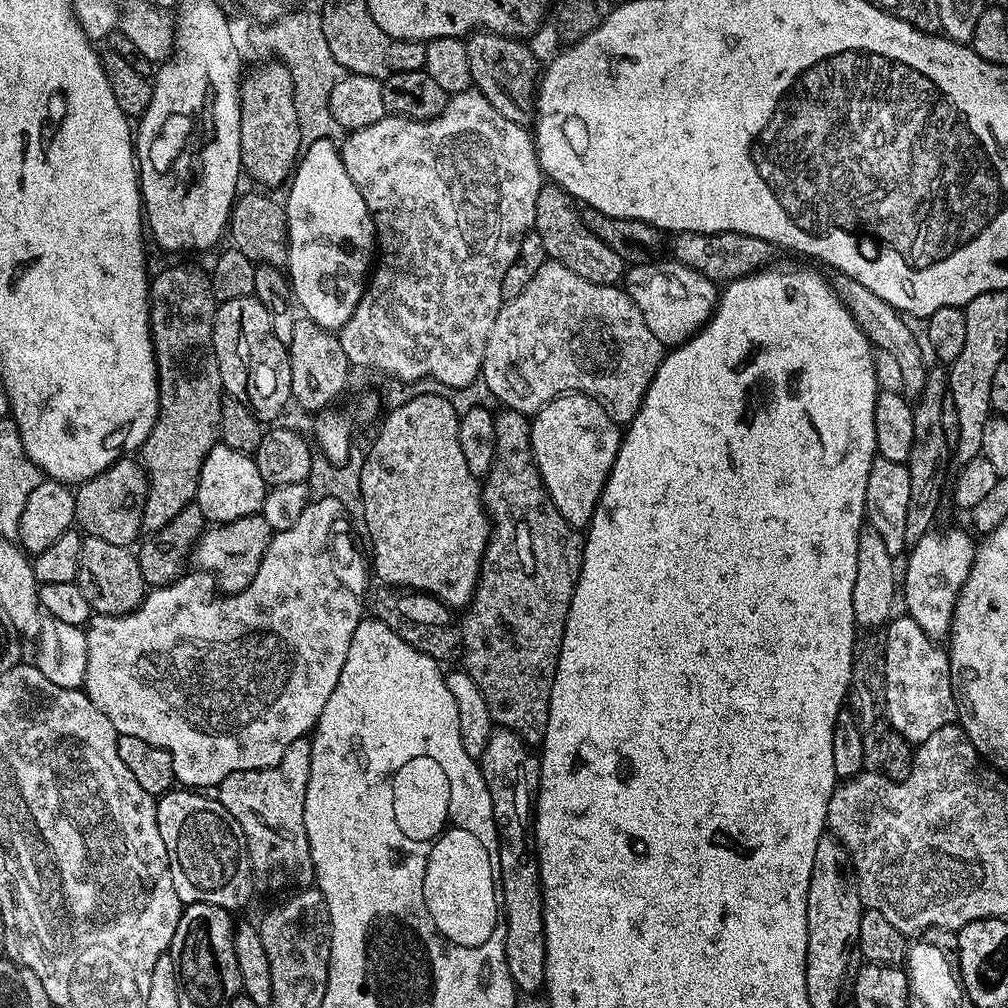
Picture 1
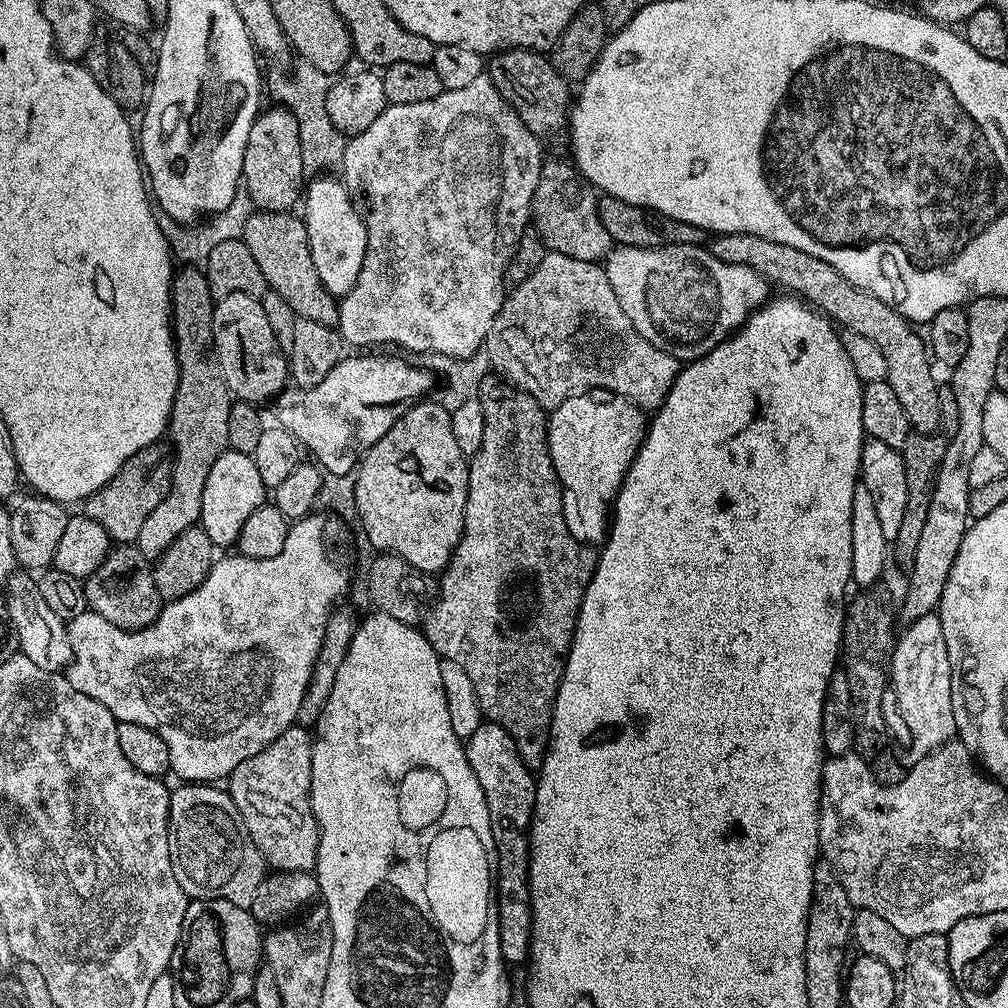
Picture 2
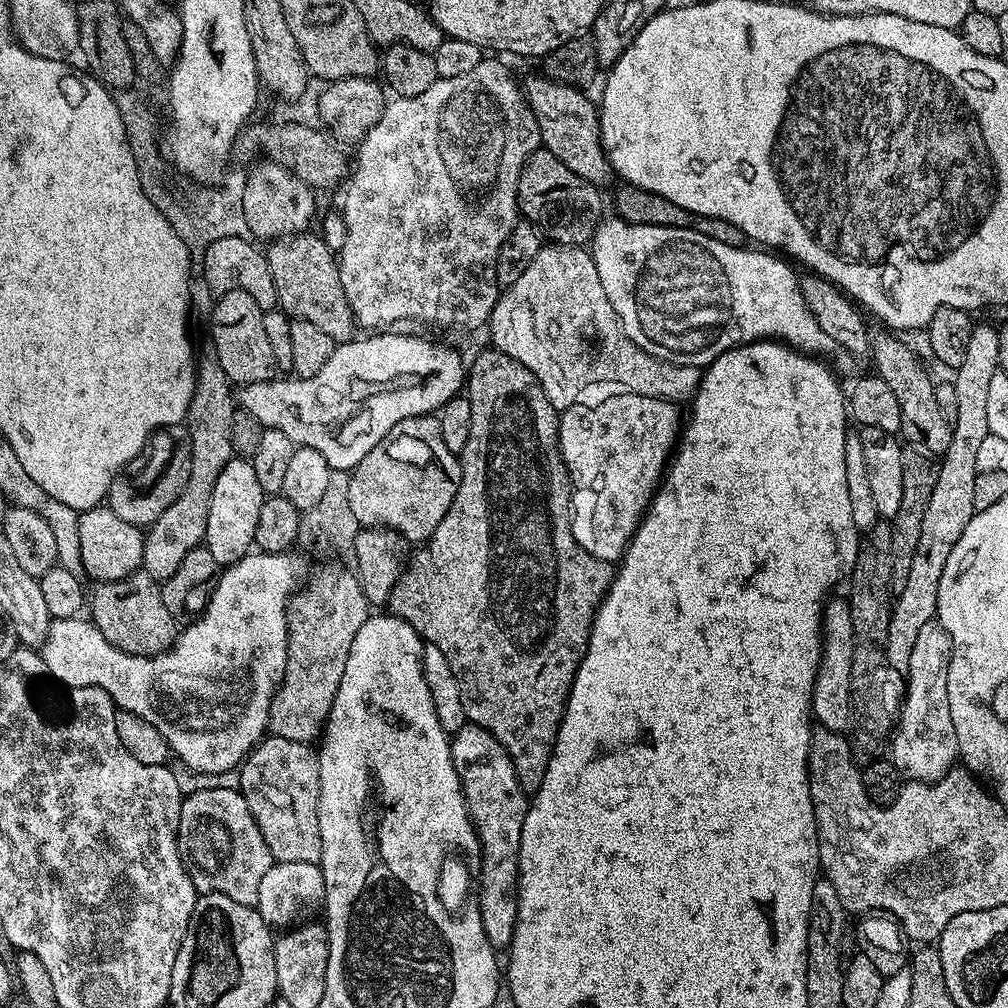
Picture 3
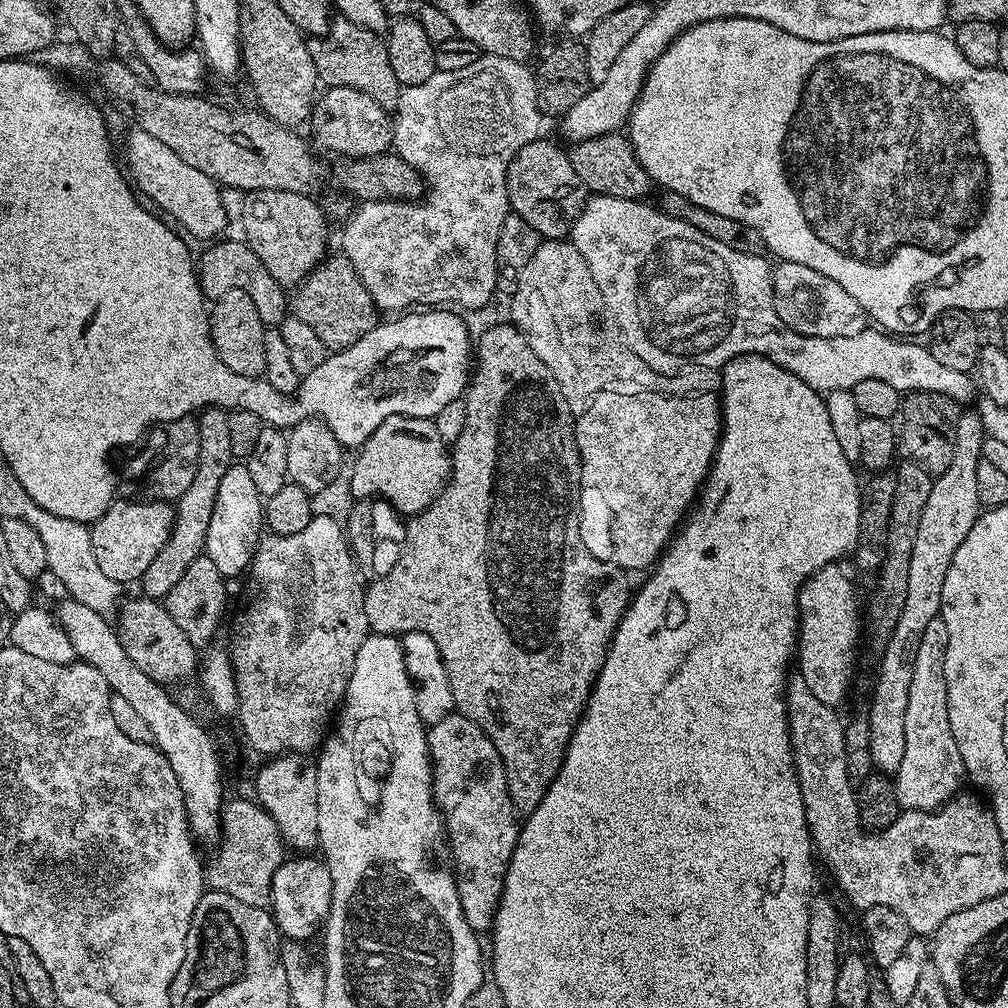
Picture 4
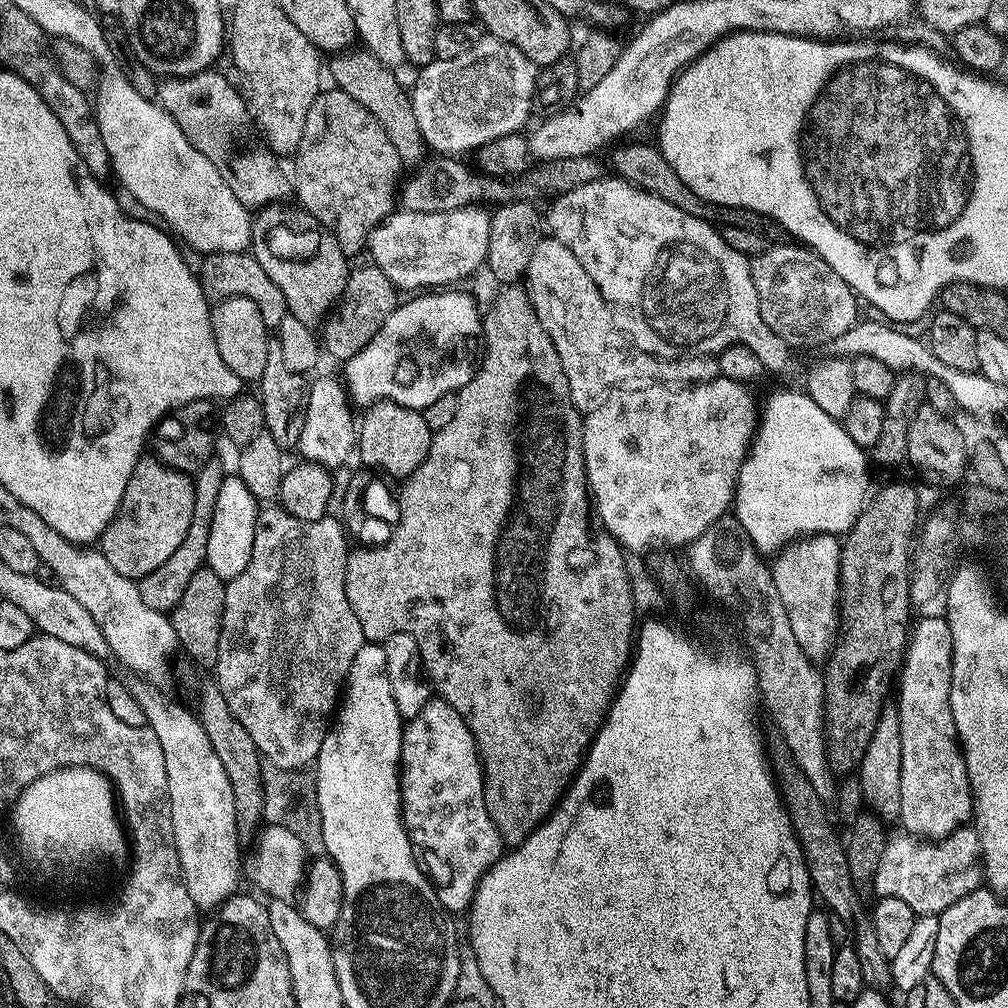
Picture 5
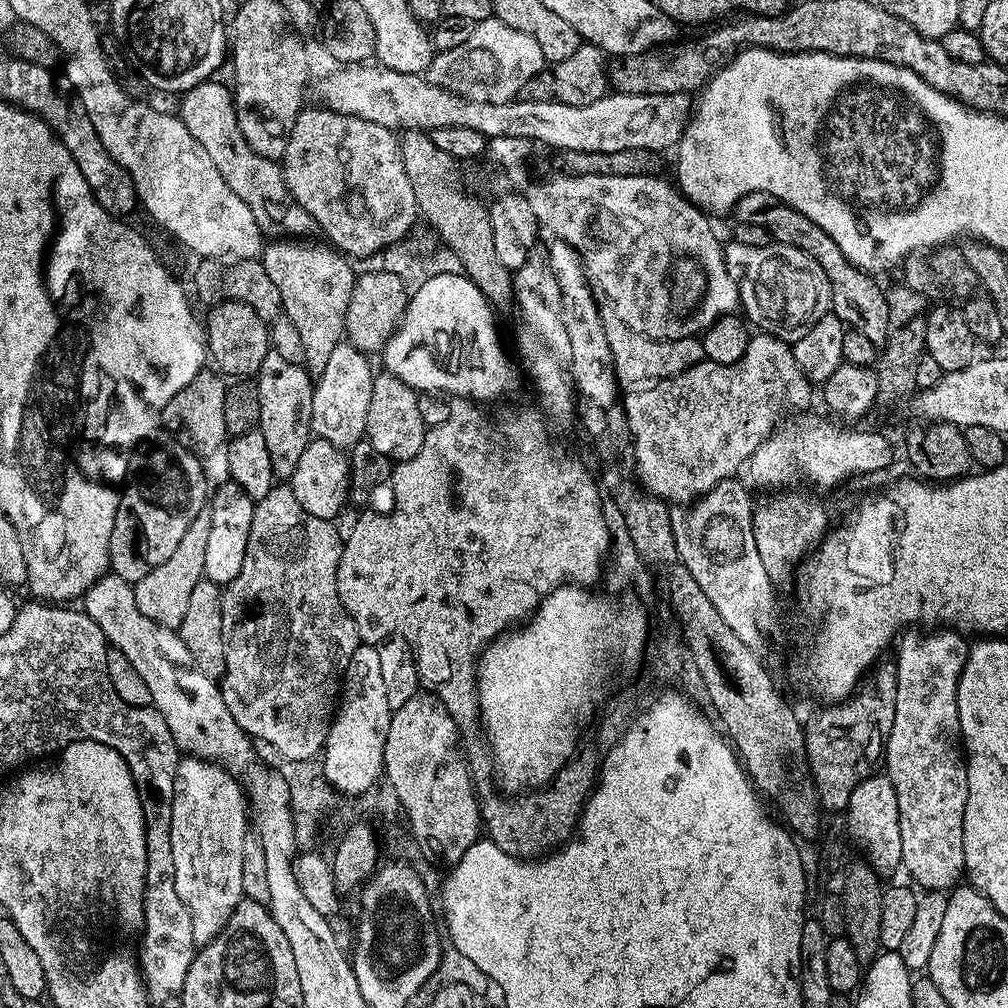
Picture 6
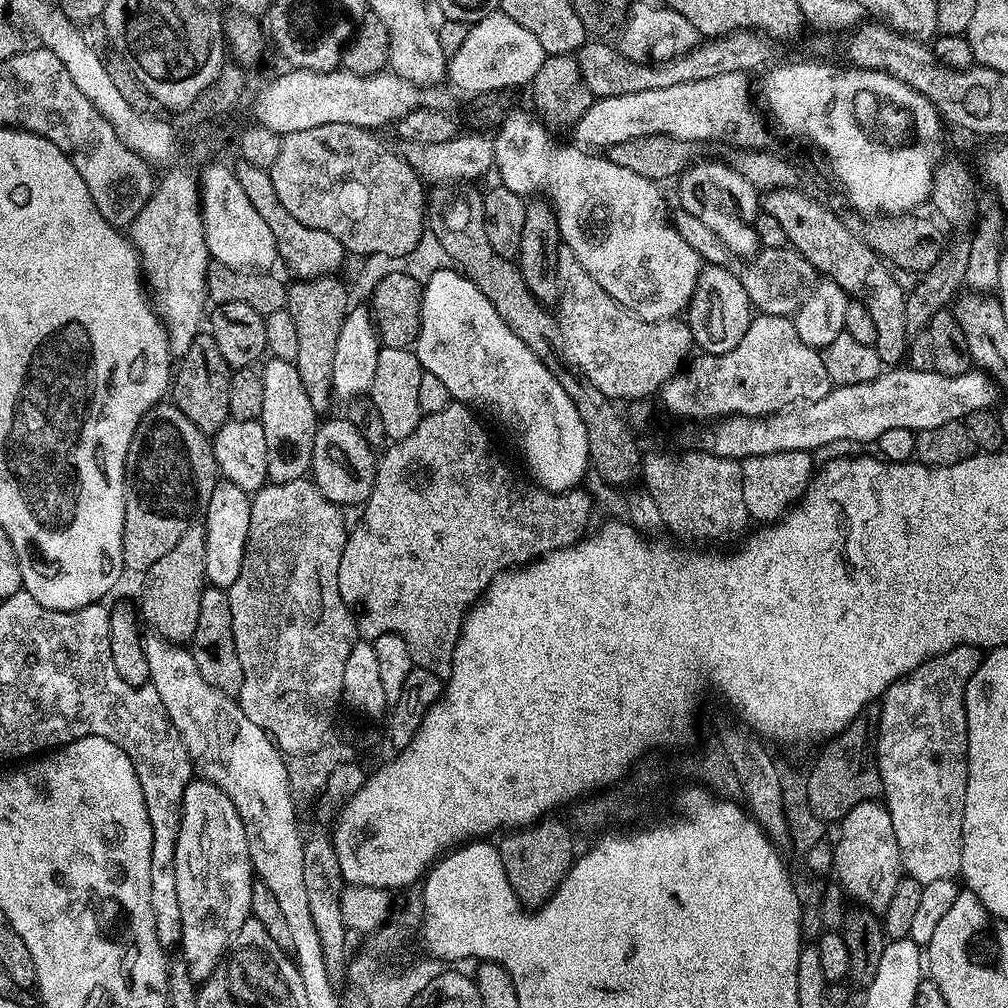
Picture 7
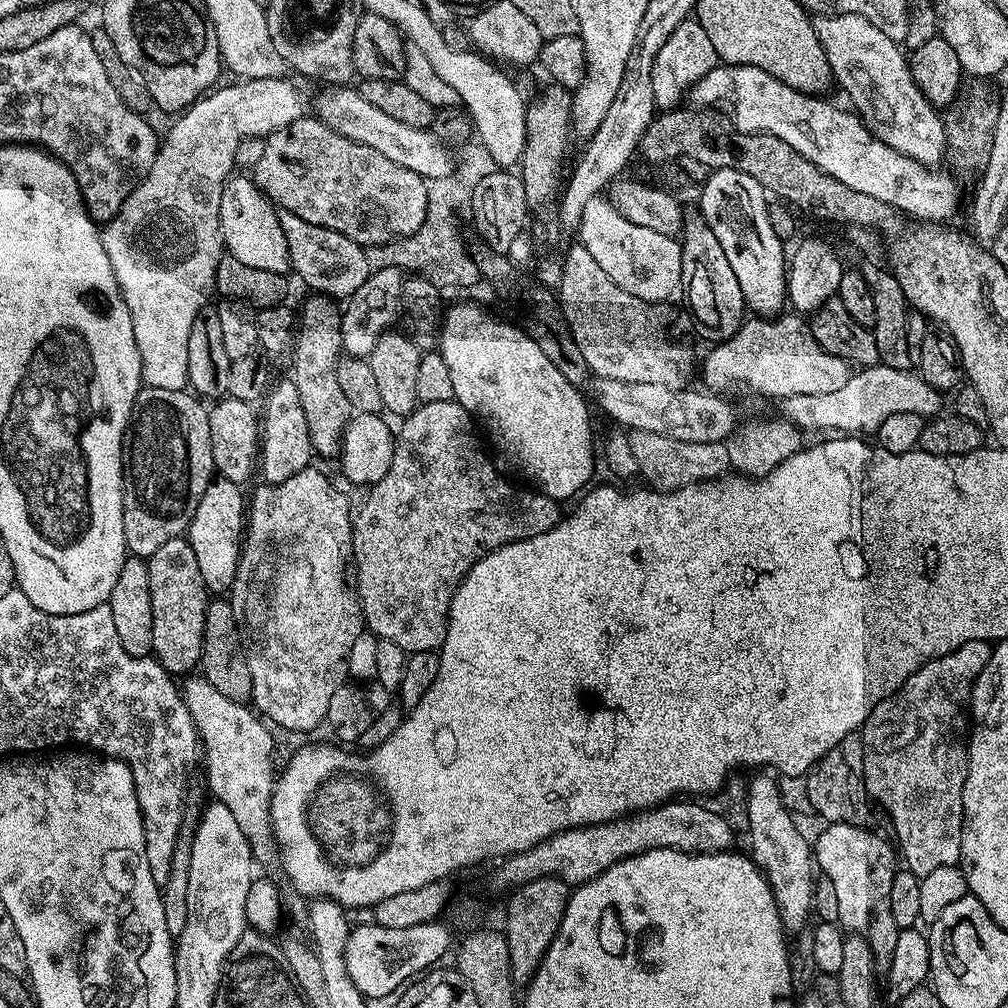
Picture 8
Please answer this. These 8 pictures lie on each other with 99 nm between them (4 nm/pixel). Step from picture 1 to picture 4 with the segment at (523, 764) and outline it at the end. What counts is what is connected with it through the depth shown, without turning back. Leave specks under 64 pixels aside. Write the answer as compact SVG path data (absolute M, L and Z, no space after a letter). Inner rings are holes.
M459 714L442 718L442 722L427 729L427 734L428 756L432 760L432 797L444 818L447 847L452 847L452 860L456 863L456 885L464 917L473 932L488 934L496 922L496 911L504 892L504 875L512 861L521 829L516 808L510 802L502 758L494 742L486 738L480 727L470 722L470 718Z

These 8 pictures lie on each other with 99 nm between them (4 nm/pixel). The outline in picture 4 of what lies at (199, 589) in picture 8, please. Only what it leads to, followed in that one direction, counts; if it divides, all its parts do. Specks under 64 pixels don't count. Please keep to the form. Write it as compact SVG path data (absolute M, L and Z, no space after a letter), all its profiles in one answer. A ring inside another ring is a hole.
M207 407L199 413L200 445L198 446L198 471L194 474L194 482L186 489L186 494L175 501L176 521L172 527L170 538L162 550L158 550L158 558L150 562L146 574L139 578L139 587L142 586L143 595L151 600L163 601L165 596L178 586L182 574L186 574L194 558L205 555L206 530L210 530L210 517L214 514L214 502L218 498L218 490L226 470L234 463L230 450L230 426L228 412L223 408Z

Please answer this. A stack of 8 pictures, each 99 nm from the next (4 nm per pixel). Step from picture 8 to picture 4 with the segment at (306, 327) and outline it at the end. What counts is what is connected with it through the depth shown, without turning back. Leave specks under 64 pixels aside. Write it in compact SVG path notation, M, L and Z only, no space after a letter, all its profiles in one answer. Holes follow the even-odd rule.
M258 190L257 192L247 193L243 197L244 205L240 208L240 224L244 227L243 239L248 244L250 250L254 252L262 260L262 265L266 266L270 274L283 286L299 286L324 263L326 259L326 253L329 251L328 248L328 224L324 221L324 212L315 204L315 199L312 196L303 196L302 194L294 194L290 190Z

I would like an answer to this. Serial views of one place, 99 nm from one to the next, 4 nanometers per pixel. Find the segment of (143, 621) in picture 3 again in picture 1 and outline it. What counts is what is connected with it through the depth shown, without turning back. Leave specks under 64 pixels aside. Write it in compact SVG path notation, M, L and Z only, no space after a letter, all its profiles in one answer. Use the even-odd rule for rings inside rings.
M85 535L80 542L75 583L85 595L91 611L101 616L121 616L132 612L146 595L144 575L131 547L114 546L97 536Z

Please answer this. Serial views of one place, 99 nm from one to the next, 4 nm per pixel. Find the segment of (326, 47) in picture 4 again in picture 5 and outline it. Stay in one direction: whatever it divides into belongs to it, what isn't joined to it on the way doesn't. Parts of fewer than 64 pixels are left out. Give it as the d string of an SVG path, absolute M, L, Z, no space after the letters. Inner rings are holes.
M353 46L337 52L329 60L332 61L329 64L327 61L326 72L327 75L328 72L332 75L331 83L340 91L350 94L354 102L366 106L370 114L374 114L382 130L386 130L386 138L390 138L391 144L398 150L401 165L419 165L425 159L426 145L418 130L418 118L414 118L414 106L409 89L400 85L397 73L382 62L378 62L378 58L374 58L374 54L363 46Z

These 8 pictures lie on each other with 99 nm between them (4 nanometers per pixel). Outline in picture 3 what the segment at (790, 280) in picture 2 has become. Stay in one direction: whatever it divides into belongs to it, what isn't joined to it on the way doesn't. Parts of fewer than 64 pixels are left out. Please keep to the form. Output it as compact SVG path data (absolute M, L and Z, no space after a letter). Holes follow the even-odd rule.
M888 330L872 336L871 359L876 359L875 371L886 382L898 398L898 410L902 410L899 435L905 445L921 448L929 454L943 454L950 446L952 425L938 411L938 398L934 398L936 384L928 377L924 364L899 340L899 335ZM892 335L892 336L891 336Z

